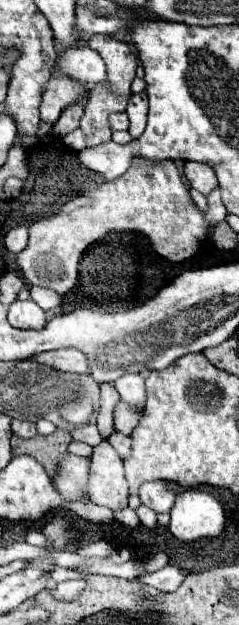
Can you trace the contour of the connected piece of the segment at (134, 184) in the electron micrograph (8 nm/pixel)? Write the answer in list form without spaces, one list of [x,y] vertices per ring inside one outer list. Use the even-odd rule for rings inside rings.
[[[134,158],[132,166],[118,180],[96,186],[94,190],[88,192],[88,196],[94,198],[94,204],[78,208],[70,214],[52,214],[48,218],[34,222],[28,228],[30,240],[28,240],[26,250],[22,250],[18,254],[18,266],[30,286],[50,288],[50,290],[56,290],[63,297],[78,280],[78,262],[80,262],[86,246],[90,246],[98,238],[106,236],[108,232],[122,232],[122,230],[144,232],[150,238],[152,248],[168,262],[184,262],[184,260],[192,258],[194,250],[200,248],[200,242],[206,240],[204,212],[198,212],[198,208],[190,200],[188,188],[184,186],[184,182],[178,174],[178,168],[174,166],[172,160],[154,162],[154,160],[146,160],[146,158]]]

